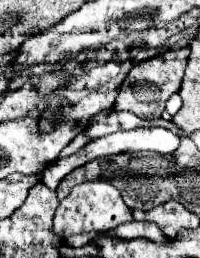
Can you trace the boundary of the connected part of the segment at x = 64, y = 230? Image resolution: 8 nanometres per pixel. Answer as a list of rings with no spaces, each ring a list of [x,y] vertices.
[[[93,181],[93,183],[81,183],[73,187],[71,193],[59,203],[53,215],[53,233],[67,239],[79,233],[109,231],[129,221],[133,221],[133,215],[131,215],[131,209],[123,203],[119,189],[113,187],[109,181]]]

